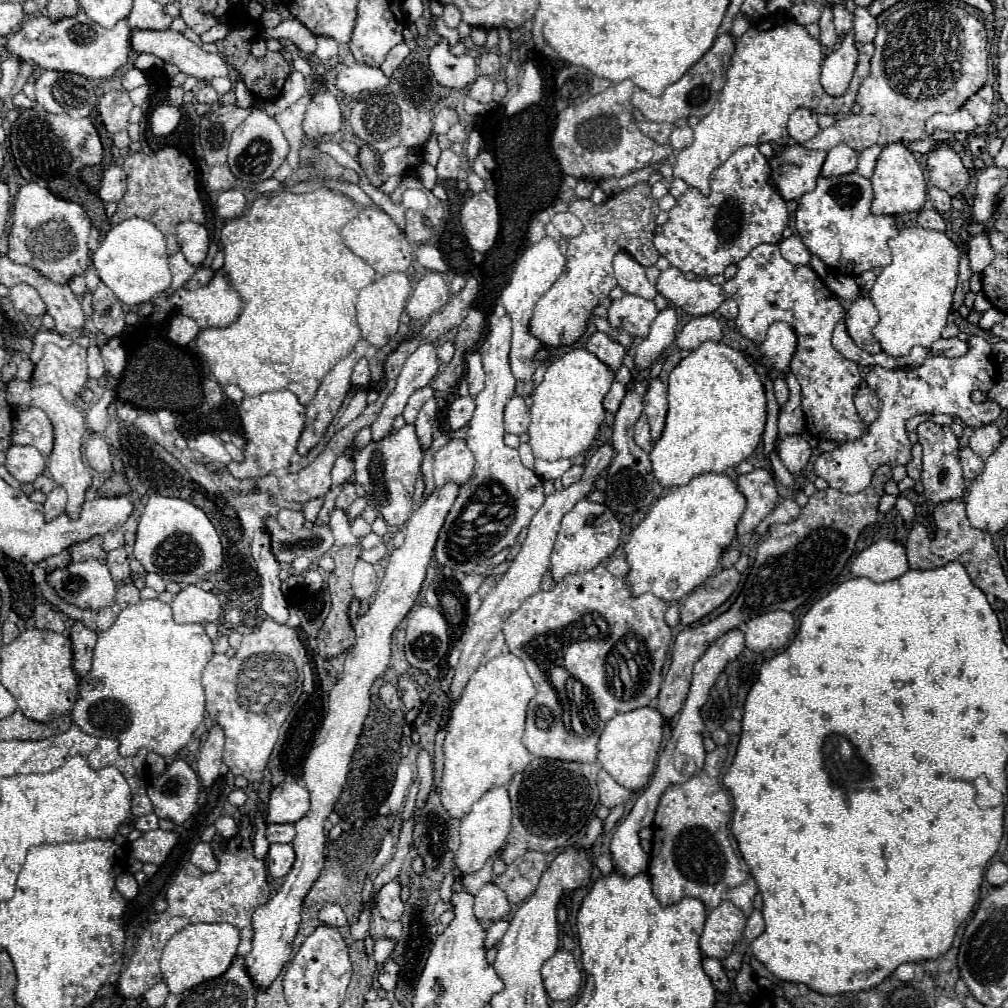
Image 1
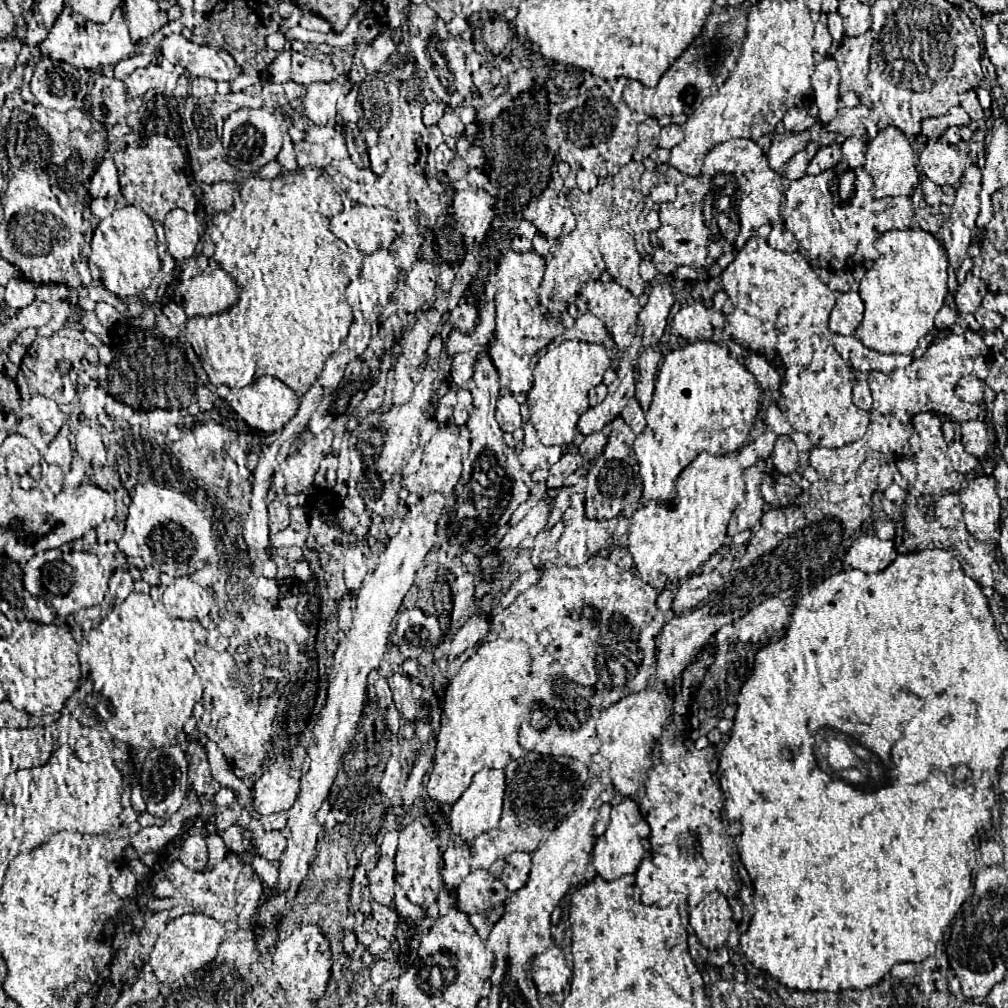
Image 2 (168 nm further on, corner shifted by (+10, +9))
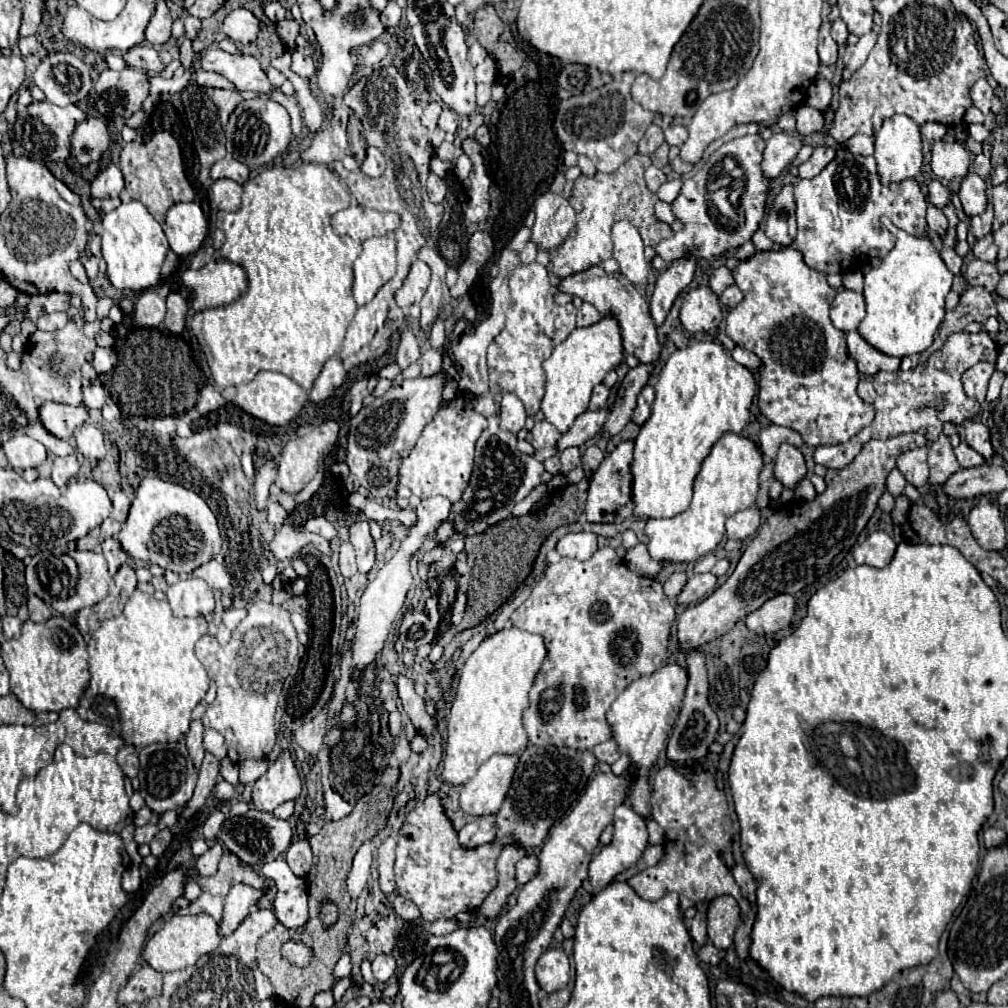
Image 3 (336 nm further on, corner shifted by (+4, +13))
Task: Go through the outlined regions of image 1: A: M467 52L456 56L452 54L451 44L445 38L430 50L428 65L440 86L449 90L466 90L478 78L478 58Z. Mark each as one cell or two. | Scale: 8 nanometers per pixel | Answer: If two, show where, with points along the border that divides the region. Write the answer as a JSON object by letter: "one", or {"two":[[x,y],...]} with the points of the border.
{"A":"one"}

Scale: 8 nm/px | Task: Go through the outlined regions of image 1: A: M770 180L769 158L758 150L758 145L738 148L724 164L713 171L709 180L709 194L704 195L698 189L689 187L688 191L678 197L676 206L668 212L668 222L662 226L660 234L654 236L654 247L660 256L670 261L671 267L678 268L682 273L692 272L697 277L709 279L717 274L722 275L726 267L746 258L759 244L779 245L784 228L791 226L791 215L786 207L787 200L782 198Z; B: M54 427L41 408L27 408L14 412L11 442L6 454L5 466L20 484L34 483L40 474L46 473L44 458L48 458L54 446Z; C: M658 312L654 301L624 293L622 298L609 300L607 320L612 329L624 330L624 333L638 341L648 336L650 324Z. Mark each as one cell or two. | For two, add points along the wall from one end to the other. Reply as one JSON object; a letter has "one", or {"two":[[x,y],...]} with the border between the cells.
{"A":"one","B":{"two":[[12,444],[32,445],[44,457]]},"C":"one"}

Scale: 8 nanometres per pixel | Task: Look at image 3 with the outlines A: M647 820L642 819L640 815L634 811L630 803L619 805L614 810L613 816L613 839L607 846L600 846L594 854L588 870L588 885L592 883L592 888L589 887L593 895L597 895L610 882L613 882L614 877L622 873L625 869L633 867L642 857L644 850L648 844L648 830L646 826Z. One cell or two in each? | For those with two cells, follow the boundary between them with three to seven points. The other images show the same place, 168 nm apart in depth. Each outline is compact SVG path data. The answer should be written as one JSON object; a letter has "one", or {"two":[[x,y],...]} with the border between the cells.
{"A":"one"}

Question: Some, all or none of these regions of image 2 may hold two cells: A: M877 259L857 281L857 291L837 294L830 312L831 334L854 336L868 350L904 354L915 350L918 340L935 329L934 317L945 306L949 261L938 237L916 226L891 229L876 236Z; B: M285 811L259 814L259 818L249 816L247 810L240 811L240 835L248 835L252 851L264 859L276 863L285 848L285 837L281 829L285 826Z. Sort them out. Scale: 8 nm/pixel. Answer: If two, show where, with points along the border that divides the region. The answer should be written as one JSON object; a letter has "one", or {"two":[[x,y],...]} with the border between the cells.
{"A":{"two":[[857,291],[862,304],[862,311],[861,318],[852,332],[853,335]]},"B":{"two":[[259,818],[259,824],[264,829],[280,830]]}}

